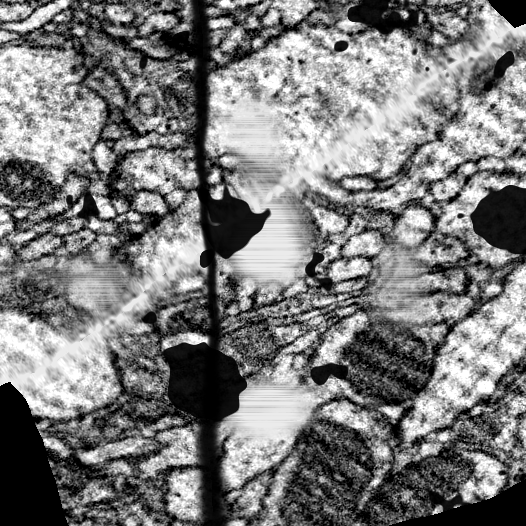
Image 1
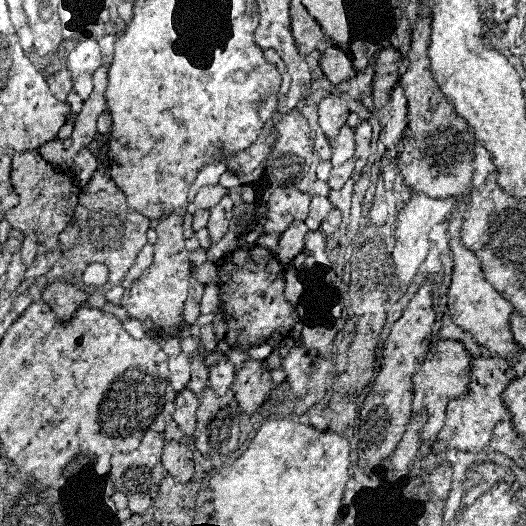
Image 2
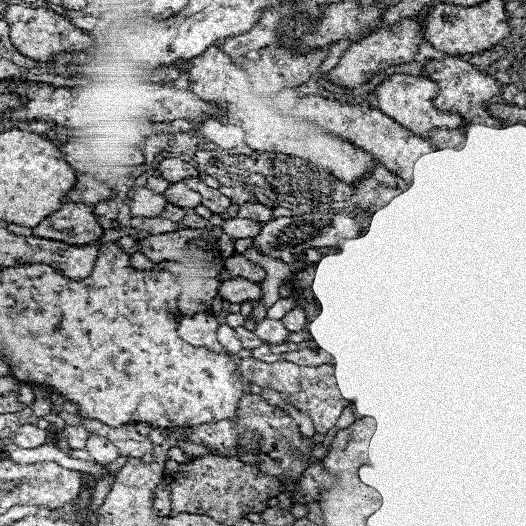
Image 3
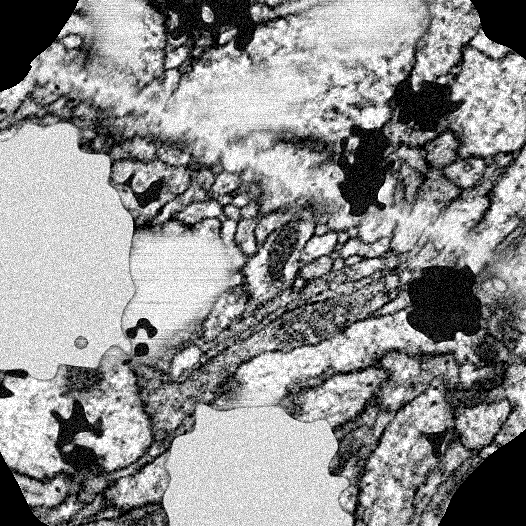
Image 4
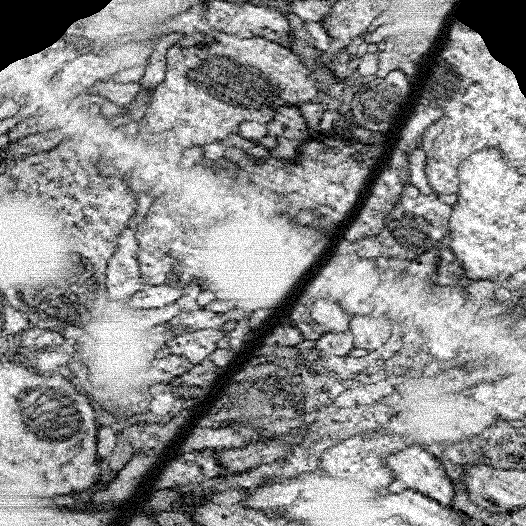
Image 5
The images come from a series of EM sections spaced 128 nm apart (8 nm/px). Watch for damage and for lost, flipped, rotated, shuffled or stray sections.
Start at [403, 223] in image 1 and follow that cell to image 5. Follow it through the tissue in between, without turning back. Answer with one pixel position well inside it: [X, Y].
[449, 271]

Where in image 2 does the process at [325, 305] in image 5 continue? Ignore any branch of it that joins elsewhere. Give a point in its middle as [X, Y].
[343, 148]

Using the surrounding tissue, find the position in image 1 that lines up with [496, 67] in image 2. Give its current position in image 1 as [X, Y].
[488, 373]

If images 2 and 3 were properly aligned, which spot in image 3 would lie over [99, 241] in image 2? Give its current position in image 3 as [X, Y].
[264, 444]

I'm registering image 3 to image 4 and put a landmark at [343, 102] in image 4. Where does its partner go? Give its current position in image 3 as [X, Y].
[105, 290]

